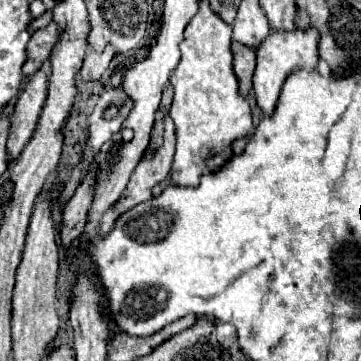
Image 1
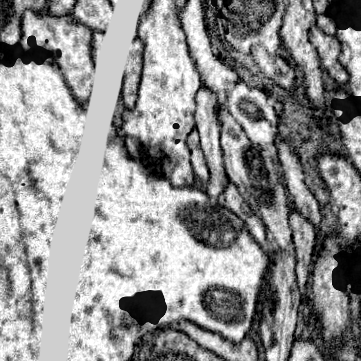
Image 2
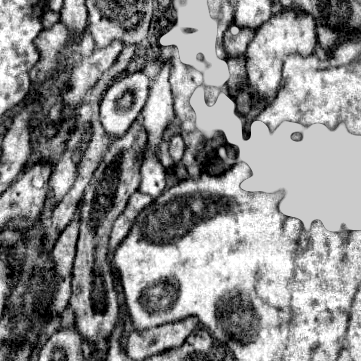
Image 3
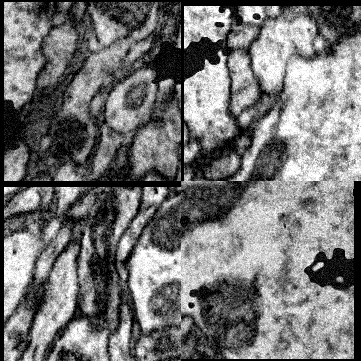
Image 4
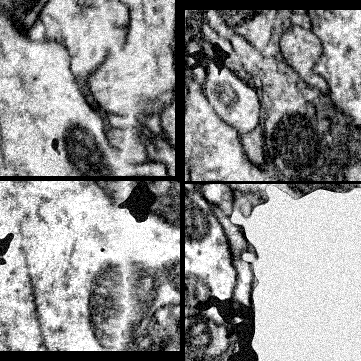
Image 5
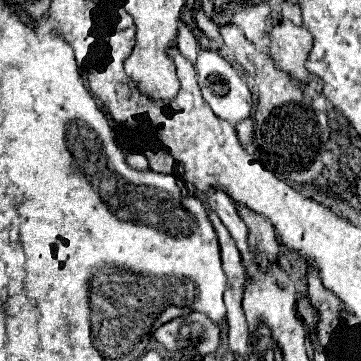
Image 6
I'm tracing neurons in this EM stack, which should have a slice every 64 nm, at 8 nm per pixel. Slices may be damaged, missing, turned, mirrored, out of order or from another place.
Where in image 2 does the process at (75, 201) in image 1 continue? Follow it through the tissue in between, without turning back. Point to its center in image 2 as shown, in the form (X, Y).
(304, 238)

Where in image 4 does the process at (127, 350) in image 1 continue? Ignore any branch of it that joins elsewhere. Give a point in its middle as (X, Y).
(164, 344)

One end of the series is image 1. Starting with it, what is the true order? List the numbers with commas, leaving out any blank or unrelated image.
1, 2, 3, 4, 5, 6

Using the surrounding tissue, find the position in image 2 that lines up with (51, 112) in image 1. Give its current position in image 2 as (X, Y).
(325, 117)

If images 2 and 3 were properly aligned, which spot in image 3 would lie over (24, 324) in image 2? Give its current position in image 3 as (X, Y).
(322, 329)

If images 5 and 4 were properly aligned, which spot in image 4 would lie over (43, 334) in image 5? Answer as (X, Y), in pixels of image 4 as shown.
(308, 338)

